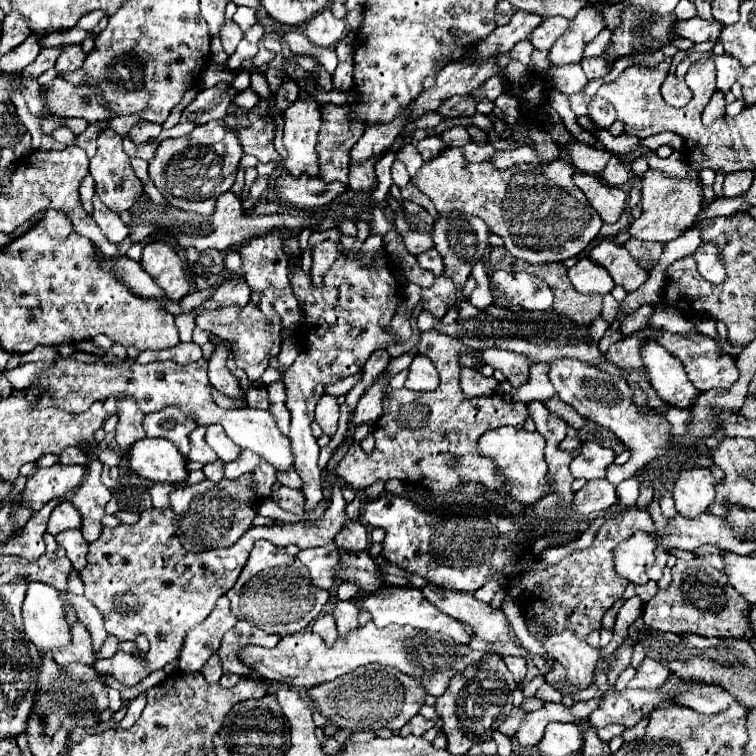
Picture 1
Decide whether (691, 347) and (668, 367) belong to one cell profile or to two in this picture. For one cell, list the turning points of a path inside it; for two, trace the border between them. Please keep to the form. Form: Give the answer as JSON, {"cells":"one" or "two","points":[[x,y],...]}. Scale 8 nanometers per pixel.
{"cells":"two","points":[[657,341],[671,355],[674,355],[675,359],[679,360],[679,363],[683,363],[690,382],[701,393]]}

